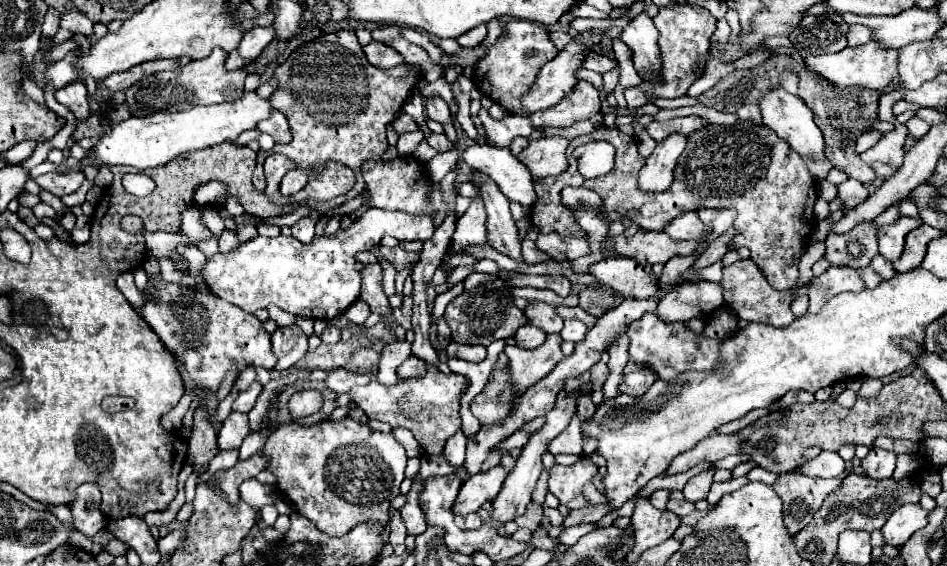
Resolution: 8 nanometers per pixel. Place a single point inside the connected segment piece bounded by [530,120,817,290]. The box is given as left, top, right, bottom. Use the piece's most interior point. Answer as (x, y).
(746, 167)

